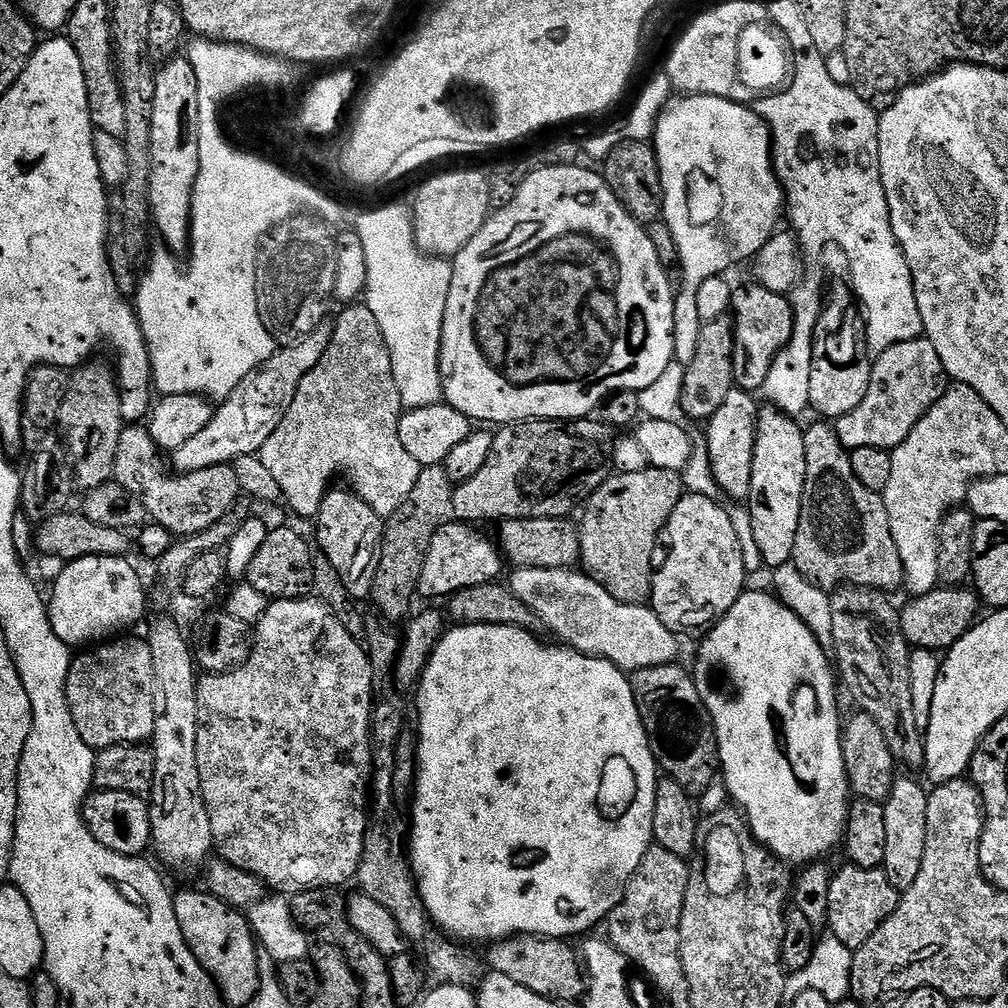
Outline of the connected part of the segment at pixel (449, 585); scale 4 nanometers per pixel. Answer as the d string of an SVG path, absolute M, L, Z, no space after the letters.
M449 522L442 524L434 534L420 575L418 592L421 597L436 595L451 598L467 588L501 579L500 571L506 565L501 545L472 528L475 527L468 522Z

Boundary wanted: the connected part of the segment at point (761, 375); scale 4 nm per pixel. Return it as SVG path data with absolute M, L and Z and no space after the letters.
M742 286L734 294L734 336L744 347L744 360L748 365L744 368L743 387L748 390L755 386L763 385L767 375L770 374L771 366L778 358L779 352L792 341L792 335L795 333L795 324L798 321L798 315L792 304L788 301L787 295L775 292L769 288L759 286Z

